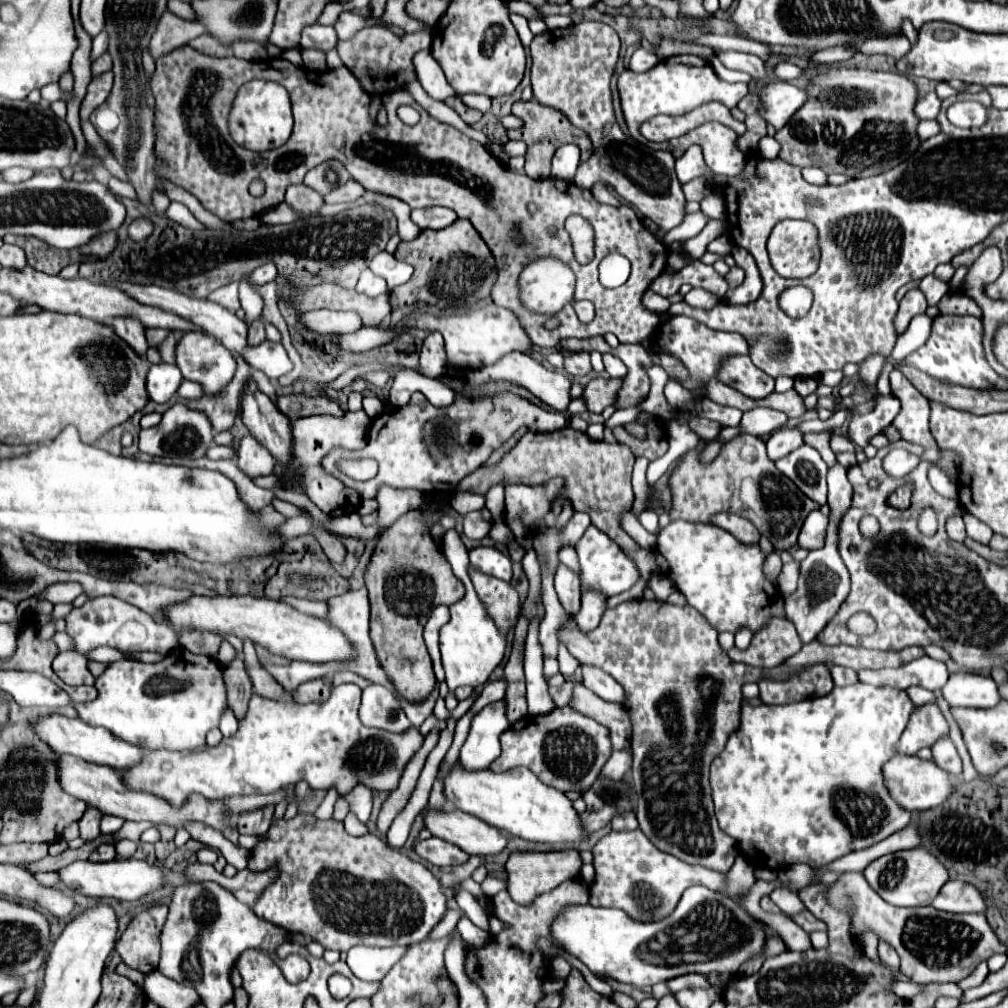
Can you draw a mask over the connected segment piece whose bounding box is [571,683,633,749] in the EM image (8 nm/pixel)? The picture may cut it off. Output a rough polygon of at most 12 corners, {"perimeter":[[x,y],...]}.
{"perimeter":[[581,683],[571,707],[609,729],[613,749],[631,745],[625,707],[599,699]]}

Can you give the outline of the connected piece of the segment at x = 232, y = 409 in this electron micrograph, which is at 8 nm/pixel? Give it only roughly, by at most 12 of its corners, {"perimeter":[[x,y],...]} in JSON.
{"perimeter":[[239,359],[223,395],[187,403],[209,417],[215,433],[231,429],[239,411],[239,387],[251,367]]}

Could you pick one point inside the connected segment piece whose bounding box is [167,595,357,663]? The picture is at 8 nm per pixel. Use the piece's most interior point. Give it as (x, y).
(277, 626)

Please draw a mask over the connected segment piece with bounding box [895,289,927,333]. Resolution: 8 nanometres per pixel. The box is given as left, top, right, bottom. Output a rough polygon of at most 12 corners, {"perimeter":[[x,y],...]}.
{"perimeter":[[919,289],[909,291],[899,303],[895,329],[903,333],[927,301]]}

